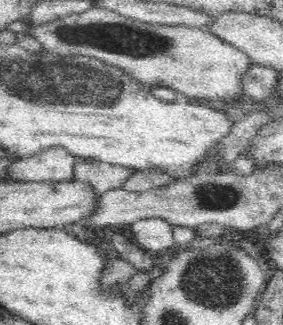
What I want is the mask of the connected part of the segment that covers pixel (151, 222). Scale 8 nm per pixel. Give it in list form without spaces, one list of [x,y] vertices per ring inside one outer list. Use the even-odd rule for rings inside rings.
[[[161,218],[139,220],[130,226],[134,241],[151,256],[176,247],[172,225]]]

